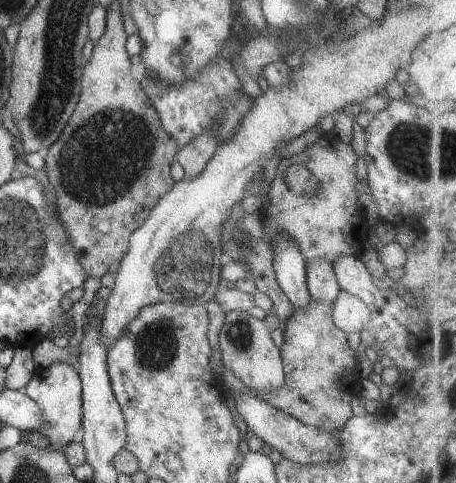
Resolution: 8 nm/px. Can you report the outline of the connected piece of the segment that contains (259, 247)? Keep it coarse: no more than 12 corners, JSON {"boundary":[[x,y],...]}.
{"boundary":[[239,203],[221,227],[221,248],[243,259],[273,302],[279,329],[293,309],[275,280],[260,213]]}

